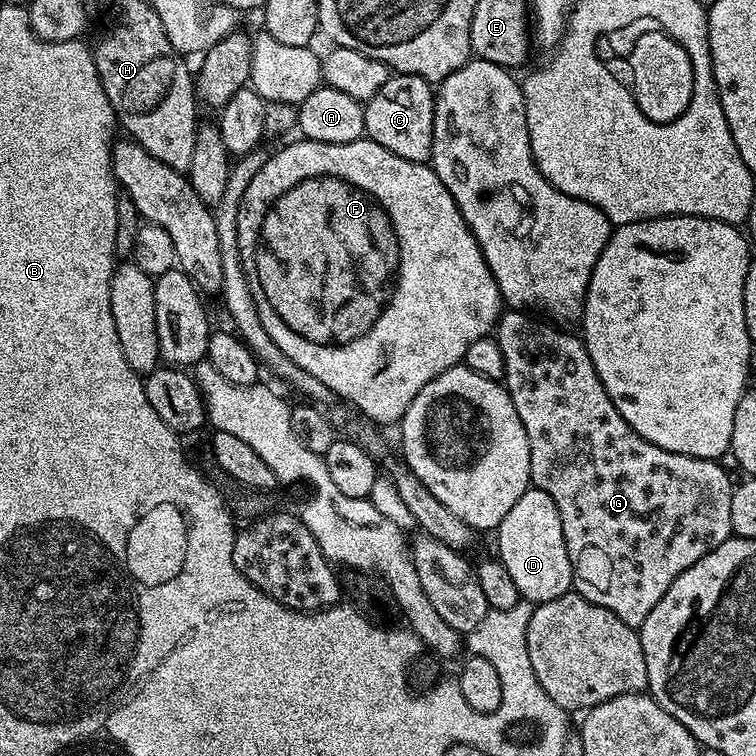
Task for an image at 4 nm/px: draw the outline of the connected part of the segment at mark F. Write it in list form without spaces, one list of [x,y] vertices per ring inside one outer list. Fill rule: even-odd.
[[[296,138],[293,144],[278,149],[272,157],[269,155],[262,170],[254,174],[254,182],[246,186],[246,194],[240,203],[238,250],[242,254],[242,266],[246,270],[246,282],[250,282],[254,306],[258,306],[258,318],[262,318],[266,334],[274,338],[274,346],[278,346],[278,350],[282,350],[290,362],[302,366],[306,374],[314,374],[322,386],[330,386],[332,393],[341,401],[349,400],[368,419],[365,421],[376,426],[399,425],[418,390],[422,390],[426,382],[438,378],[438,374],[457,367],[471,344],[495,329],[502,311],[494,274],[490,266],[486,266],[486,258],[462,218],[450,190],[442,186],[442,178],[438,178],[438,174],[428,164],[398,158],[398,154],[390,154],[386,146],[378,146],[378,142],[367,138],[345,144]]]

